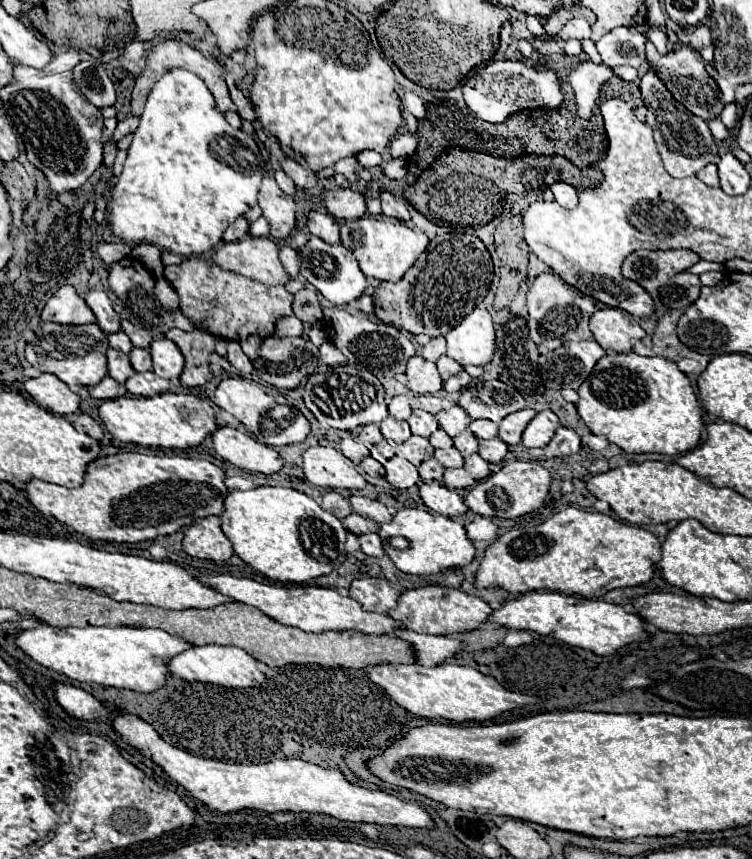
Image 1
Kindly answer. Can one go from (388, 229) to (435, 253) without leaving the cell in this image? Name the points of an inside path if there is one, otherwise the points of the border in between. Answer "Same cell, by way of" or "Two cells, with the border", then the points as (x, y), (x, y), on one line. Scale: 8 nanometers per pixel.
Two cells, with the border (381, 281), (399, 282), (404, 277), (404, 274), (414, 266), (418, 256), (426, 250), (428, 244), (430, 244), (430, 237), (419, 227)

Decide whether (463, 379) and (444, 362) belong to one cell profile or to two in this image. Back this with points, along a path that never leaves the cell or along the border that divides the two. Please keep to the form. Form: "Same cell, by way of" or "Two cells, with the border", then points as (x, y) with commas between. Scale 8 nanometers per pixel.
Two cells, with the border (443, 381), (448, 380), (448, 378), (451, 378), (452, 376), (455, 376), (456, 374), (459, 374), (460, 372), (464, 371)

